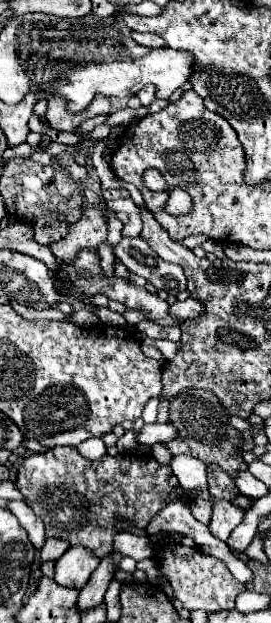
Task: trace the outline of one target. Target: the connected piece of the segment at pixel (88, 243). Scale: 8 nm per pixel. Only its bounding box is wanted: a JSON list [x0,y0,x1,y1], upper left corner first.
[51,207,107,263]

